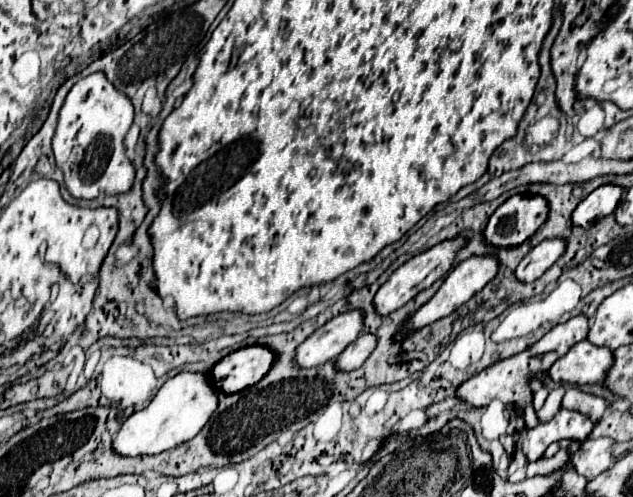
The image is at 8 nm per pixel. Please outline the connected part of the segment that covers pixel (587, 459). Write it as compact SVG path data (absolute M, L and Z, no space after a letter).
M600 437L600 439L586 439L580 443L580 449L570 457L570 465L576 469L578 475L586 479L594 479L596 475L604 473L614 465L612 457L612 439Z

